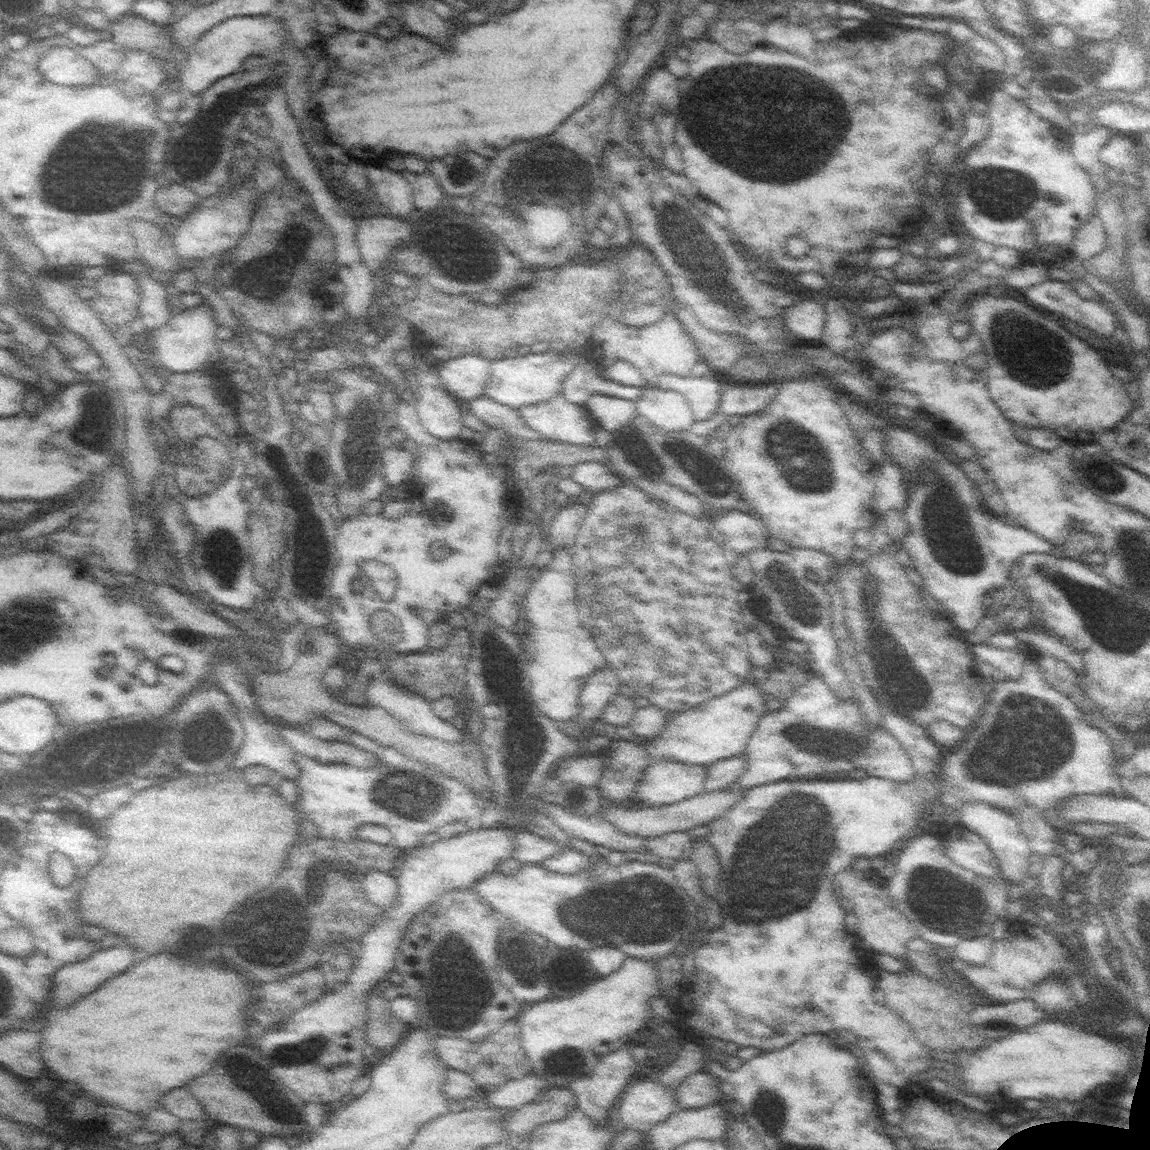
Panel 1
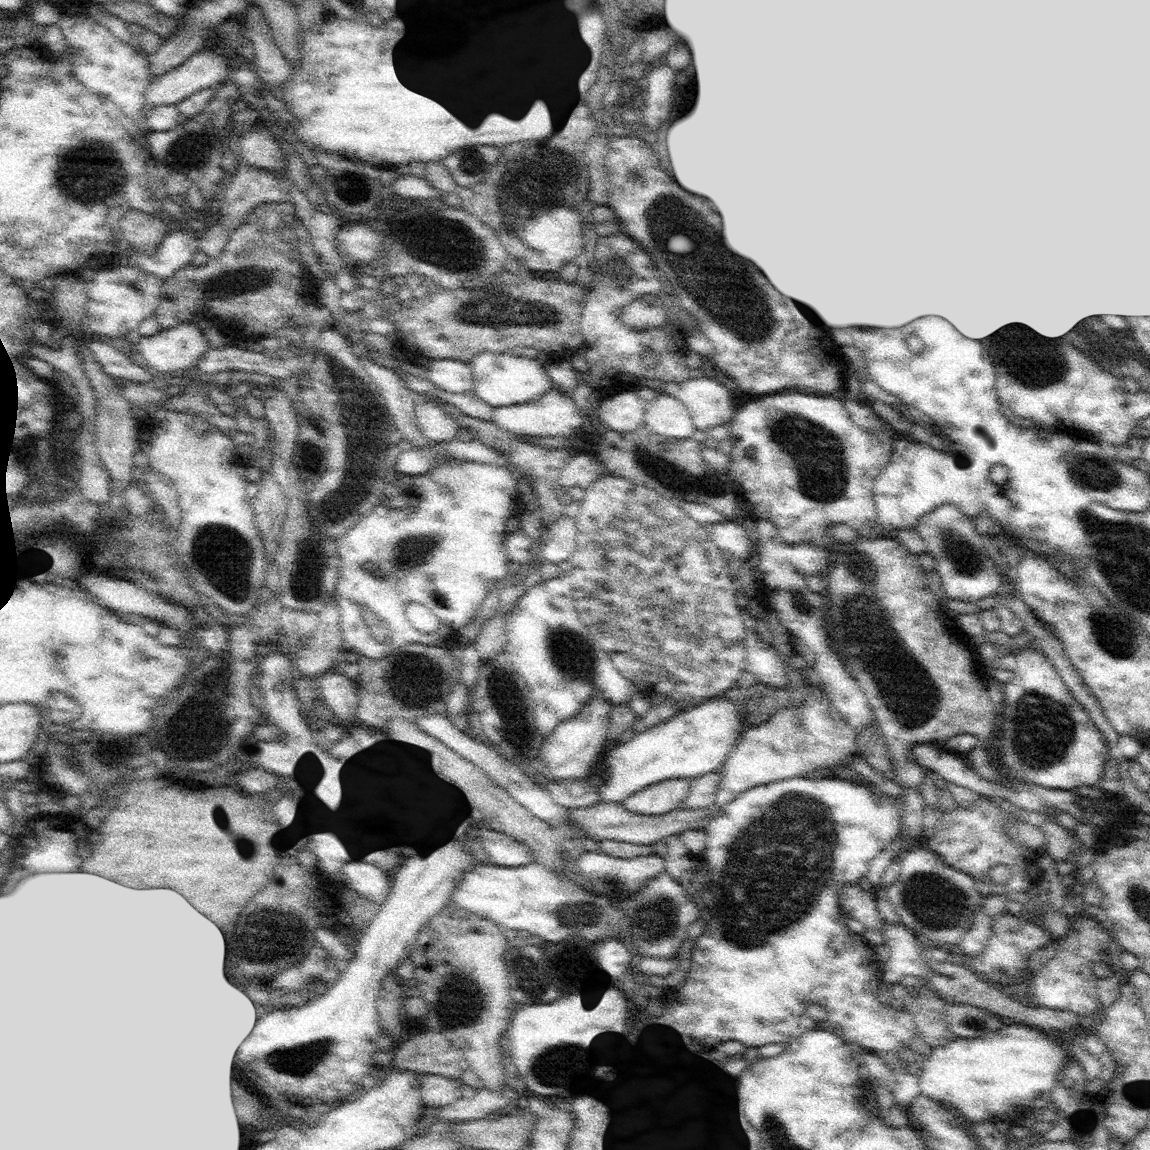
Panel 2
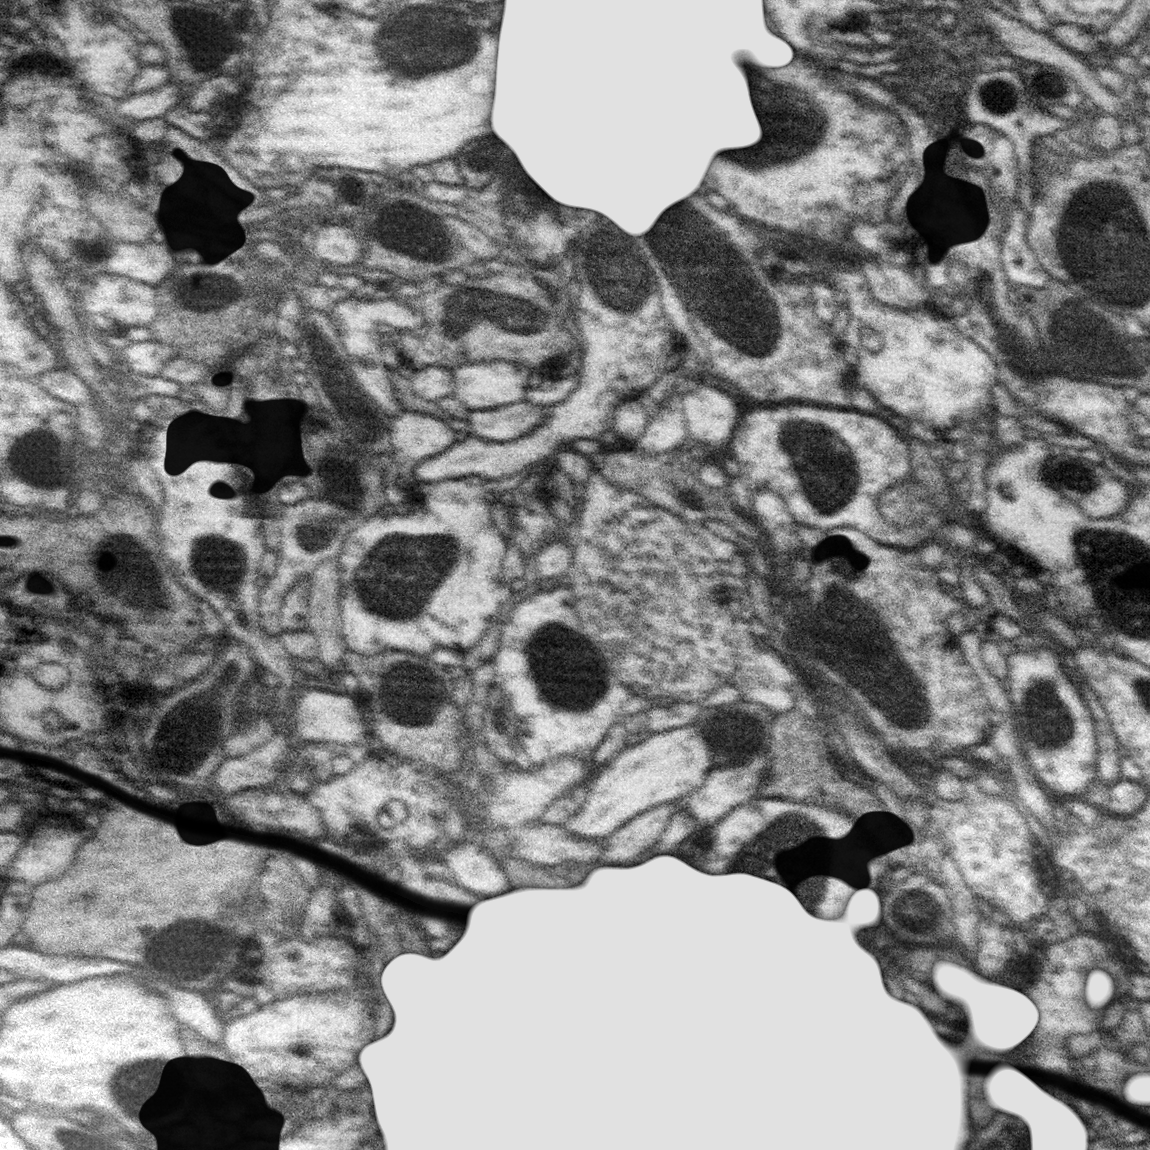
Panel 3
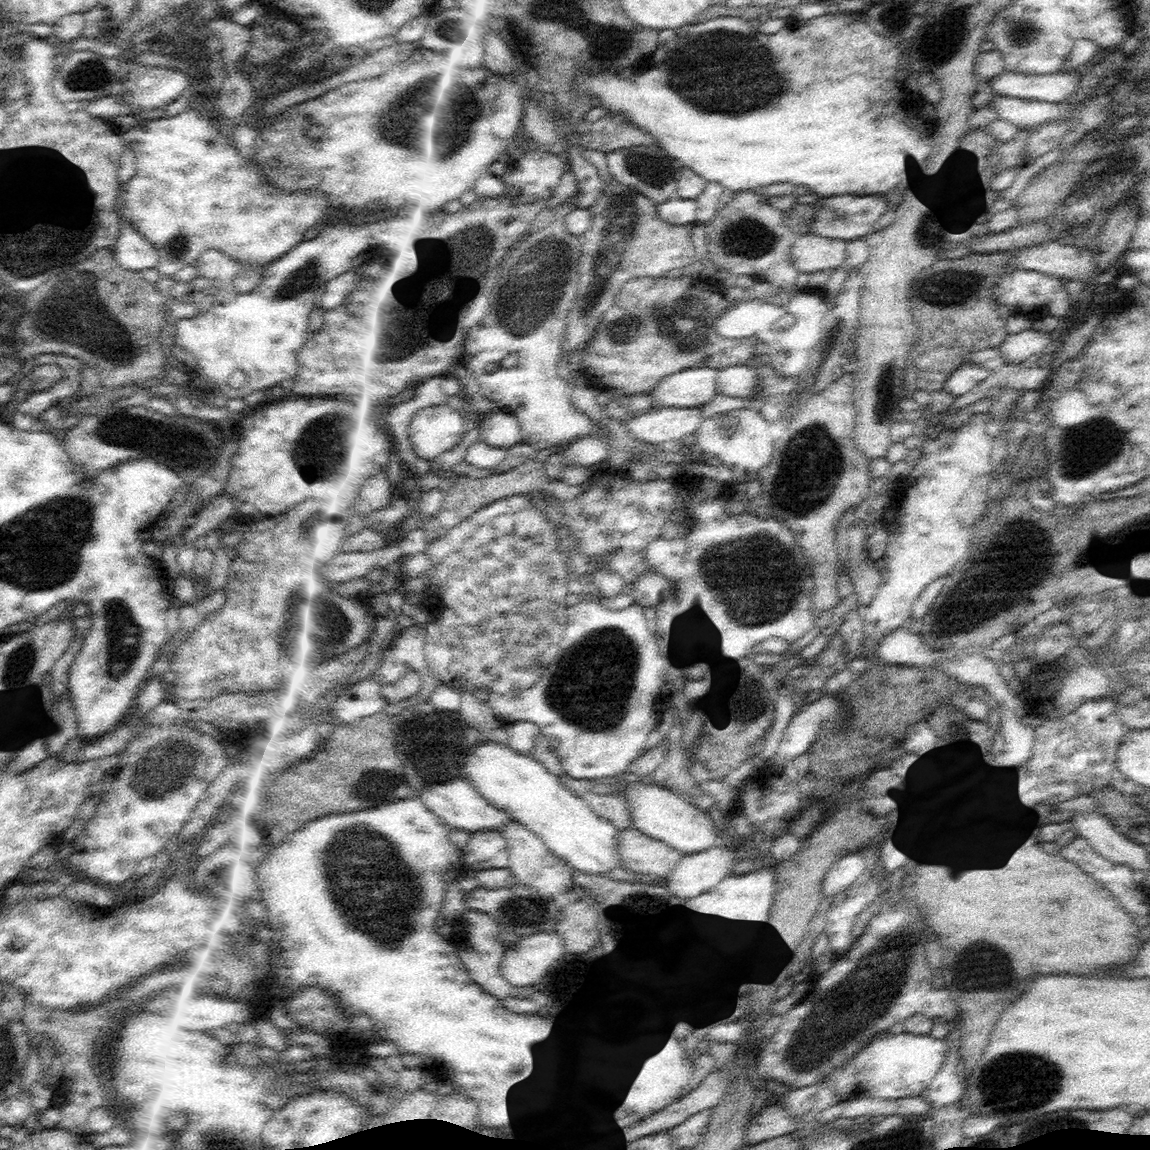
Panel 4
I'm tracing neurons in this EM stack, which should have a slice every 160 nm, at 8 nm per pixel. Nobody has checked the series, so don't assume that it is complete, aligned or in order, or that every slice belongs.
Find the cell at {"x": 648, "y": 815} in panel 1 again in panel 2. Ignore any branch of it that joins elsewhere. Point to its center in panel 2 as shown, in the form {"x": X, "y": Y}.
{"x": 605, "y": 822}

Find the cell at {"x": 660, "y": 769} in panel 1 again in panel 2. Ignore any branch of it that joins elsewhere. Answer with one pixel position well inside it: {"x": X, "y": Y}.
{"x": 663, "y": 797}

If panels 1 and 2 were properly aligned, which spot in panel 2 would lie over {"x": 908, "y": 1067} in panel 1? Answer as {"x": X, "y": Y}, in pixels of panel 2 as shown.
{"x": 908, "y": 1067}

